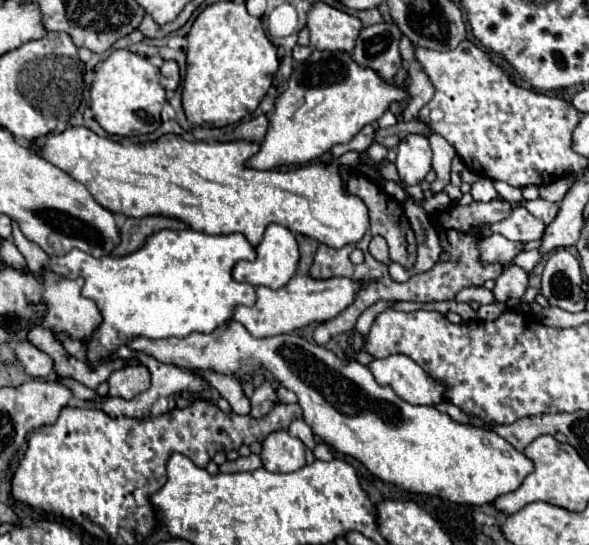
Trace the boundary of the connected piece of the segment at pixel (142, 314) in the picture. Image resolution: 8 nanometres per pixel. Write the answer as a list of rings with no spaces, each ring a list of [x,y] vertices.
[[[157,230],[151,236],[147,236],[145,244],[127,254],[127,256],[101,256],[93,258],[77,248],[67,252],[65,256],[51,256],[47,270],[53,274],[59,274],[63,278],[83,278],[83,296],[91,298],[103,320],[91,334],[91,338],[85,340],[87,346],[87,364],[89,368],[97,368],[99,364],[107,362],[111,354],[127,344],[131,338],[143,336],[143,338],[185,338],[191,332],[211,334],[217,326],[231,320],[237,306],[253,306],[255,304],[255,288],[251,284],[235,282],[231,276],[231,270],[235,262],[239,260],[253,260],[255,248],[247,242],[243,234],[227,234],[227,236],[209,236],[195,230]]]

